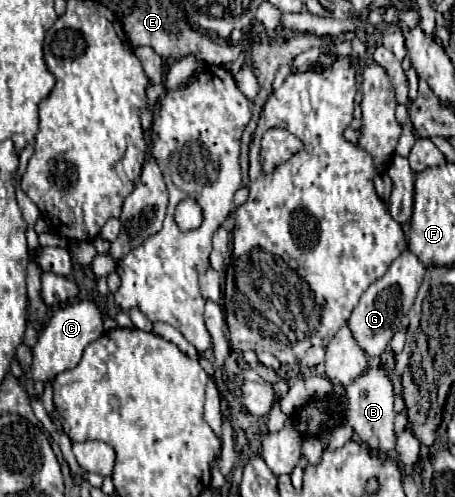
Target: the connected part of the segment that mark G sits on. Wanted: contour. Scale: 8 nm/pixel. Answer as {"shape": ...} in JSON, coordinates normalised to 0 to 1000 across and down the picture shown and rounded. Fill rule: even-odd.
{"shape":[[[890,503],[857,531],[853,547],[822,571],[813,571],[813,579],[800,588],[800,596],[791,600],[791,608],[782,612],[782,620],[774,624],[774,632],[765,640],[765,660],[769,660],[782,692],[791,692],[791,700],[800,700],[804,716],[831,720],[844,708],[844,700],[853,696],[853,688],[879,660],[884,636],[892,636],[897,624],[905,620],[914,588],[927,571],[932,547],[936,547],[936,535],[899,503]]]}

